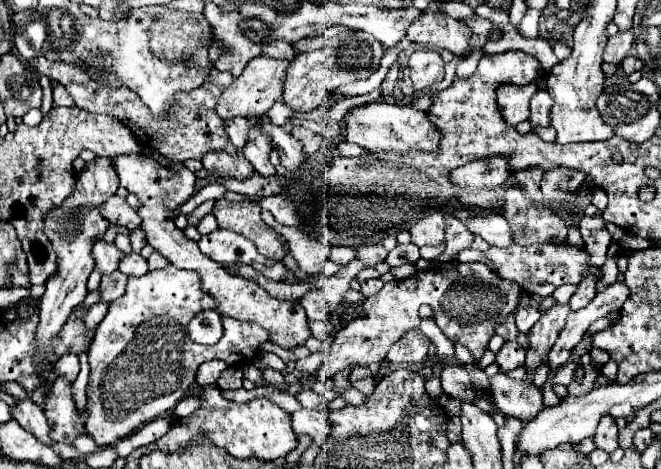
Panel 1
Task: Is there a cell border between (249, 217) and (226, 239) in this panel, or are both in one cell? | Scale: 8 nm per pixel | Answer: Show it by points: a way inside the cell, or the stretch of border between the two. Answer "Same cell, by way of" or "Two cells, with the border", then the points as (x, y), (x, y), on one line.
Two cells, with the border (219, 227), (232, 230), (232, 232), (236, 232), (236, 234), (251, 240), (262, 256), (282, 261)

